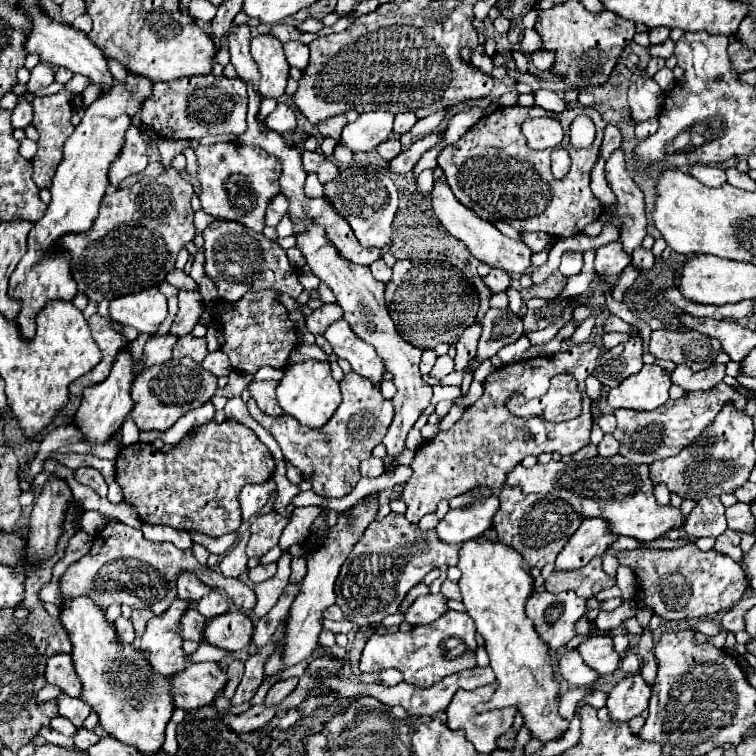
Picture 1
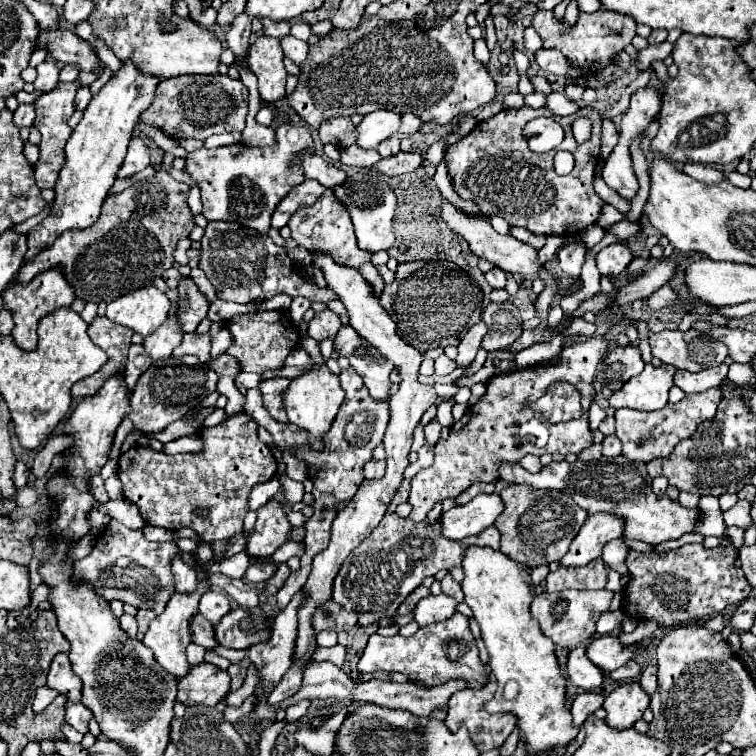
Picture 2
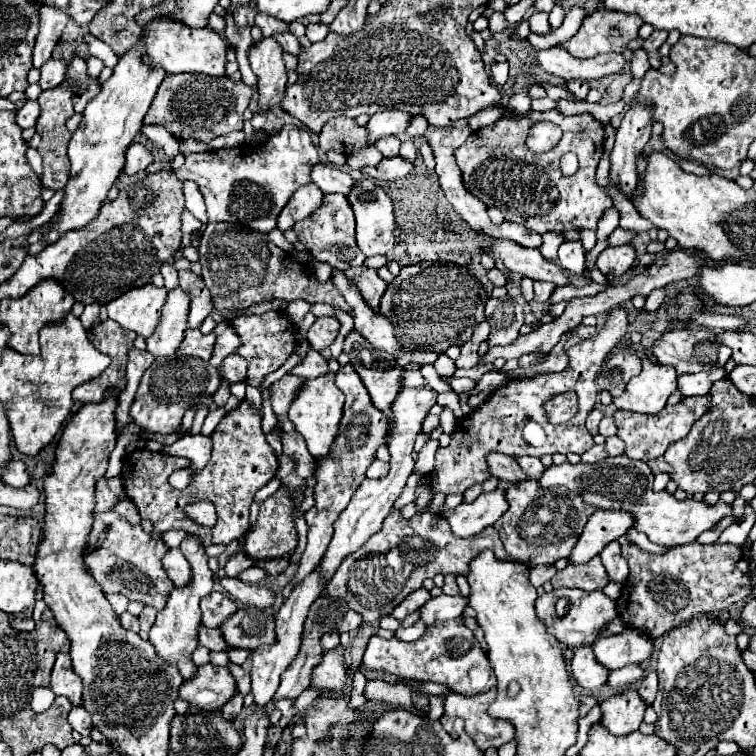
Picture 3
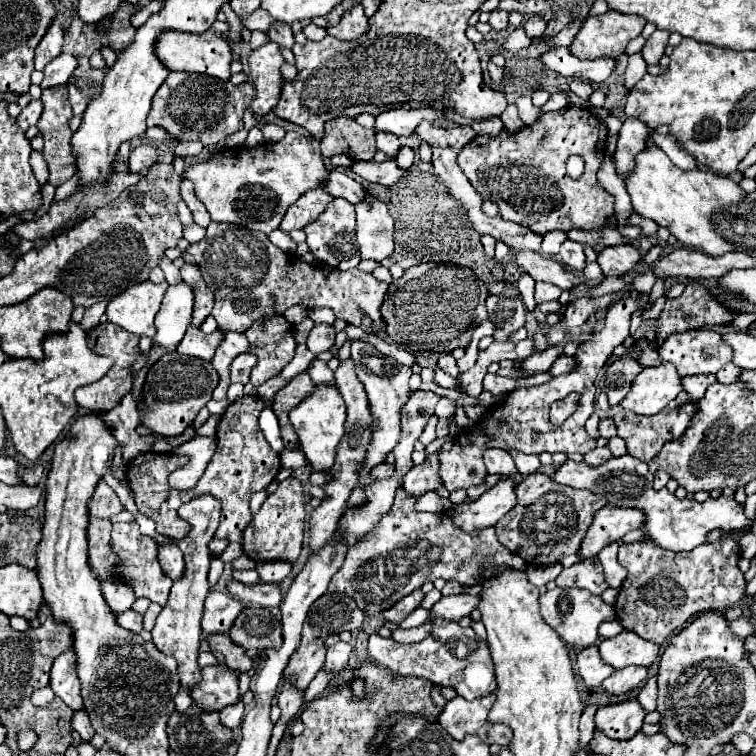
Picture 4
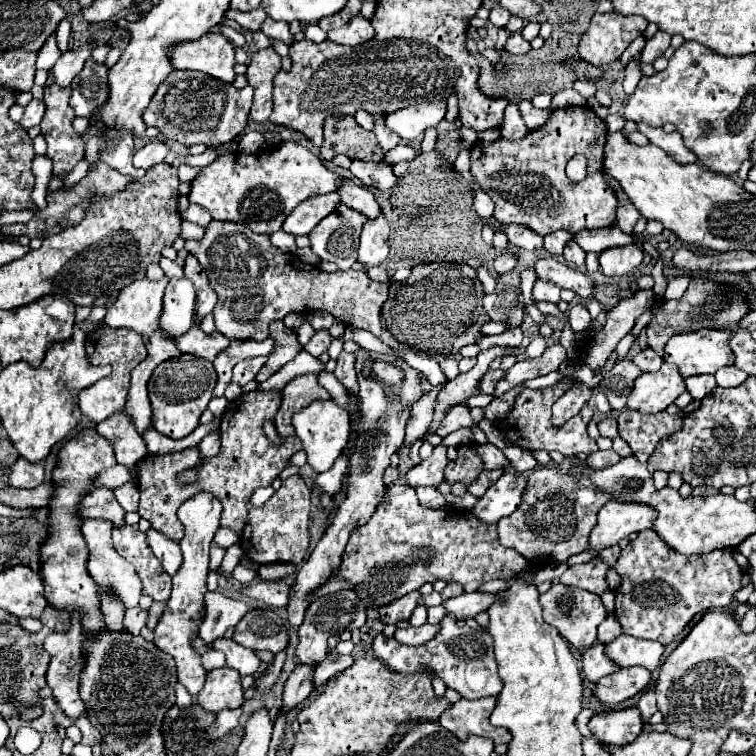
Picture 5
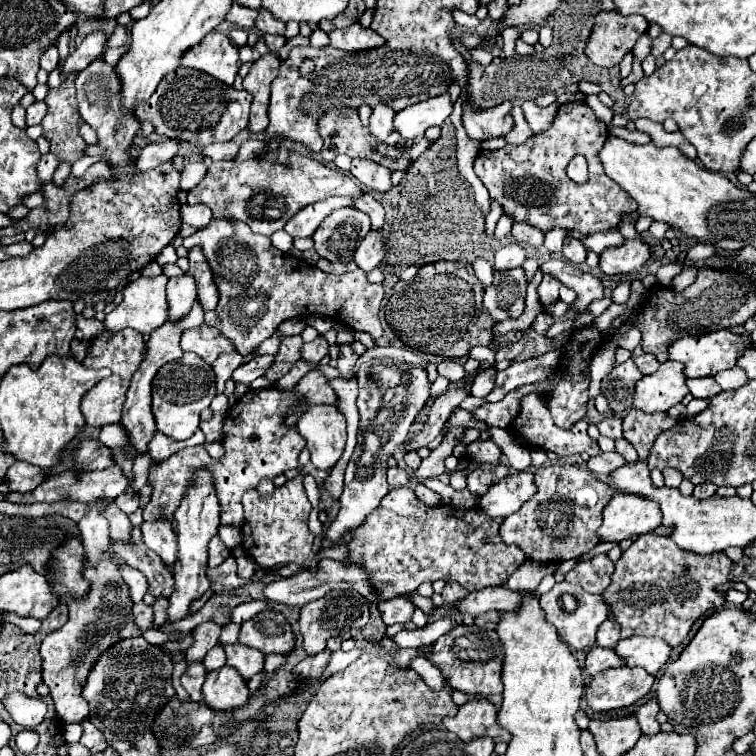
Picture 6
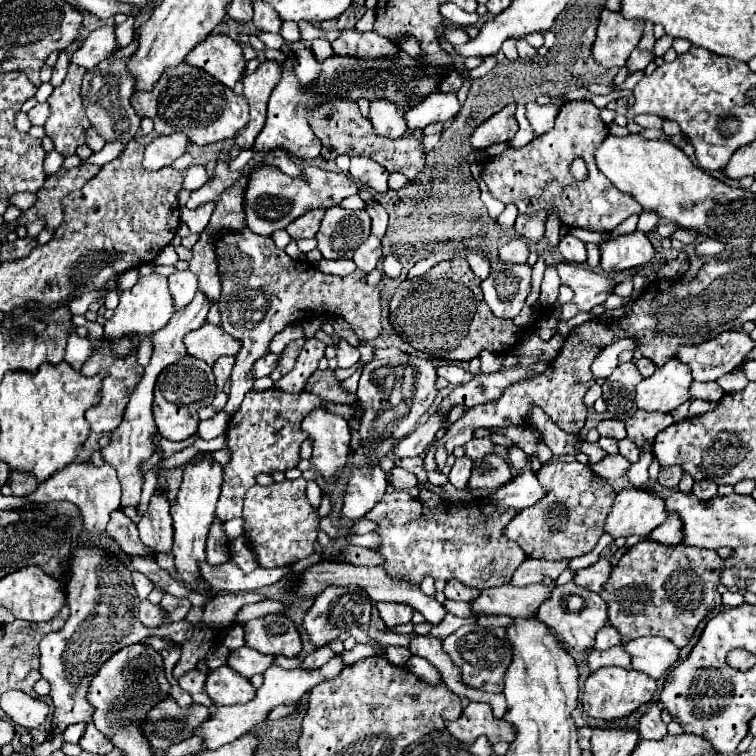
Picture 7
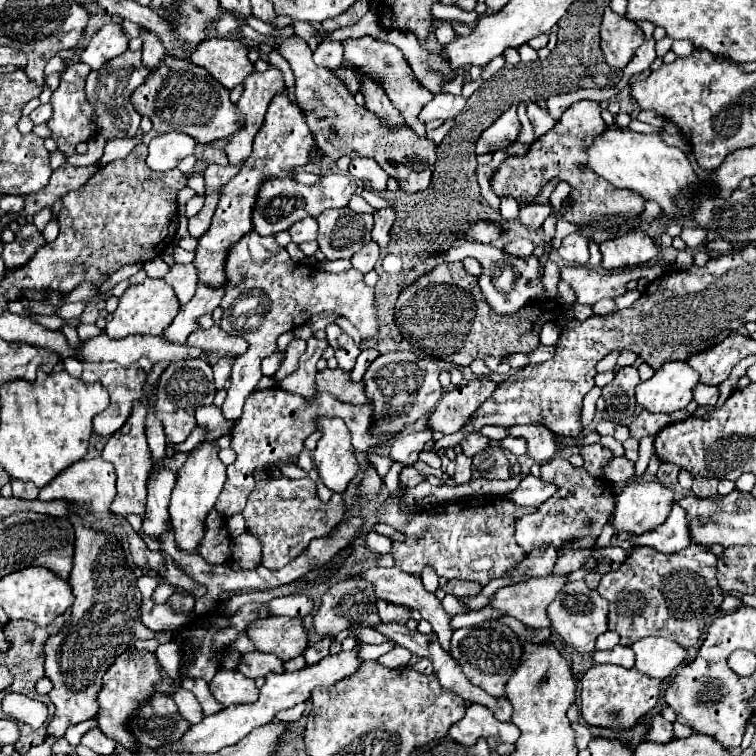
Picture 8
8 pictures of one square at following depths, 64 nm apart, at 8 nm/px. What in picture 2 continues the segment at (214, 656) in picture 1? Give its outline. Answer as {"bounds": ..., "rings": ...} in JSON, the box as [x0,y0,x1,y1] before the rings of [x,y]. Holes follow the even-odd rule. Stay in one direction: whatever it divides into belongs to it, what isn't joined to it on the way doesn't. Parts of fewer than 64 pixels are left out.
{"bounds":[214,646,245,663],"rings":[[[216,646],[214,654],[228,659],[231,663],[241,663],[245,658],[245,650],[222,648],[222,646]]]}

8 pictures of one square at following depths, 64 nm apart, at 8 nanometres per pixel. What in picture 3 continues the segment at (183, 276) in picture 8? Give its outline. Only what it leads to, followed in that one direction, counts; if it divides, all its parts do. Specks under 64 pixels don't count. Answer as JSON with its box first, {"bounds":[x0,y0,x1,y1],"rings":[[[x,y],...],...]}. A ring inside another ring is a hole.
{"bounds":[146,288,190,356],"rings":[[[176,288],[168,292],[168,300],[162,308],[162,320],[156,326],[156,332],[146,338],[146,346],[152,356],[172,356],[176,352],[184,338],[184,330],[188,328],[188,304],[190,298],[182,290]]]}

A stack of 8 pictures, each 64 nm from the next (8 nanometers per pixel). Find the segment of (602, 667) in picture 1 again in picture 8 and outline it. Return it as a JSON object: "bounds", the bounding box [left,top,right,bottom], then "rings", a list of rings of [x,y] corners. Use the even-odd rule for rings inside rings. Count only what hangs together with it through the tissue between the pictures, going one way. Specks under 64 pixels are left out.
{"bounds":[630,638,686,680],"rings":[[[642,638],[630,646],[636,654],[636,670],[650,678],[664,680],[686,660],[686,648],[666,638]]]}

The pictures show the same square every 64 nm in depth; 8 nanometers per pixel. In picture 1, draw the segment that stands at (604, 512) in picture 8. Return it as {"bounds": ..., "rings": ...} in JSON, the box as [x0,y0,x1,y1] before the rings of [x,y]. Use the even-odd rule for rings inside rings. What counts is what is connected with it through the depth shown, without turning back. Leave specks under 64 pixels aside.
{"bounds":[492,486,582,568],"rings":[[[504,486],[498,498],[500,508],[494,516],[492,528],[498,532],[500,542],[512,546],[524,556],[528,566],[544,568],[548,562],[554,562],[558,552],[564,548],[568,538],[578,530],[582,522],[580,516],[574,512],[574,508],[556,496],[524,494],[520,488]]]}

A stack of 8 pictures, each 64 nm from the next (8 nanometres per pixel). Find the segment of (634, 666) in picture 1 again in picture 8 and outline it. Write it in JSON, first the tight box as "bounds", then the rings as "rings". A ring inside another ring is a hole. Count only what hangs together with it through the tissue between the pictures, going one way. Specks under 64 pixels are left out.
{"bounds":[580,664,662,728],"rings":[[[612,664],[592,666],[582,678],[580,690],[580,716],[592,726],[604,728],[632,728],[646,712],[658,706],[662,682],[650,678],[636,668],[622,668]]]}

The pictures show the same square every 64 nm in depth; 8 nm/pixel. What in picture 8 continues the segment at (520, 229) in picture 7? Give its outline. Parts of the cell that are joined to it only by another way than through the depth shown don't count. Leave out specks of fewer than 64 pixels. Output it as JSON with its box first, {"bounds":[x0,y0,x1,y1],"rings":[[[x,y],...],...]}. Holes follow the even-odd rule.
{"bounds":[520,204,552,232],"rings":[[[528,204],[528,206],[522,206],[522,212],[520,212],[520,224],[530,230],[530,232],[538,232],[544,224],[544,220],[550,216],[552,208],[550,204],[548,206],[542,206],[542,204]]]}

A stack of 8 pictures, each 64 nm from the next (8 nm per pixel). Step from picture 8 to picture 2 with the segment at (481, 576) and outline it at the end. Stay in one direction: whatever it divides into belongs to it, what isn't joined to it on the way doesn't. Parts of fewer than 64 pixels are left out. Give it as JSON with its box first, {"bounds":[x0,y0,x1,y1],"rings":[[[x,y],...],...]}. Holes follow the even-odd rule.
{"bounds":[332,514,500,626],"rings":[[[386,514],[372,534],[344,560],[334,580],[332,598],[342,608],[352,608],[352,612],[358,614],[360,626],[380,622],[382,618],[392,618],[404,598],[418,588],[426,576],[434,576],[442,568],[450,570],[460,566],[464,550],[472,544],[500,548],[500,532],[490,526],[478,536],[454,542],[442,536],[440,522],[412,522],[410,518],[400,518],[398,514]]]}

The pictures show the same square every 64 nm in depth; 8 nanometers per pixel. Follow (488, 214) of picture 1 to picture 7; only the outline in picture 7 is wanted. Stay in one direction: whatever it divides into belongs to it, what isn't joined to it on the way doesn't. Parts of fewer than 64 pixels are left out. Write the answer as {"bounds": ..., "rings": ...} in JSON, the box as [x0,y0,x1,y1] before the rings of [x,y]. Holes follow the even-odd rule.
{"bounds":[482,100,642,232],"rings":[[[574,100],[574,102],[566,102],[556,118],[556,126],[534,138],[532,142],[528,142],[524,148],[506,148],[502,154],[488,158],[482,162],[482,180],[486,182],[490,194],[504,202],[504,204],[514,204],[518,208],[520,214],[538,214],[538,210],[546,210],[546,214],[558,212],[558,218],[564,226],[570,228],[584,228],[590,232],[610,232],[614,230],[618,224],[622,224],[628,216],[632,214],[640,214],[642,206],[626,192],[618,190],[596,166],[594,162],[594,150],[604,142],[604,138],[608,136],[608,126],[600,120],[598,116],[598,108],[590,102],[590,100]],[[574,158],[584,158],[588,164],[588,178],[582,182],[576,182],[570,172],[568,166]]]}

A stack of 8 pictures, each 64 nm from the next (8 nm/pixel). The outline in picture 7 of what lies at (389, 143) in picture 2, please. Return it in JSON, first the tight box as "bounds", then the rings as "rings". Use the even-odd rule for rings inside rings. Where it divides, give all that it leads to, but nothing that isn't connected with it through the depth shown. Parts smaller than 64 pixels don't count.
{"bounds":[370,100,406,138],"rings":[[[372,100],[370,102],[370,122],[376,134],[384,138],[402,138],[406,132],[406,122],[402,118],[402,110],[398,110],[388,100]]]}

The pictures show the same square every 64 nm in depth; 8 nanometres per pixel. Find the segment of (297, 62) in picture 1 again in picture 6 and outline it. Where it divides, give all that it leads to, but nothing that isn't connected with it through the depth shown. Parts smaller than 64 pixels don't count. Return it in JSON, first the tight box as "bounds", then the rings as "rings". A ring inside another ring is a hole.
{"bounds":[256,10,286,36],"rings":[[[260,10],[258,20],[256,20],[256,28],[258,28],[262,34],[278,34],[278,36],[284,36],[286,24],[284,24],[284,22],[278,22],[276,18],[272,18],[266,10]]]}

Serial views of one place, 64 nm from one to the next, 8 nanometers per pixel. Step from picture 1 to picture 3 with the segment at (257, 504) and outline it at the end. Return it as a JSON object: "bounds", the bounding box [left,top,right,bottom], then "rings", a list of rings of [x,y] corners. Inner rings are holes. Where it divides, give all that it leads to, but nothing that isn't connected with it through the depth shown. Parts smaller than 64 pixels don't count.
{"bounds":[254,478,280,504],"rings":[[[272,478],[272,480],[270,480],[266,486],[262,486],[262,488],[260,488],[260,490],[254,494],[254,502],[256,502],[256,504],[264,502],[264,500],[266,500],[268,496],[272,496],[272,494],[274,494],[278,488],[280,488],[280,480],[278,480],[278,478]]]}

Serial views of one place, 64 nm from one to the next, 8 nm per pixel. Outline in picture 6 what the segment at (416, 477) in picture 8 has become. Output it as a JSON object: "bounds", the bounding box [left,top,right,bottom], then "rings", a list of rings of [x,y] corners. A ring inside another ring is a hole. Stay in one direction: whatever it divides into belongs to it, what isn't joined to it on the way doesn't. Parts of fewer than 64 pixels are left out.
{"bounds":[388,468,410,486],"rings":[[[388,468],[388,484],[390,486],[406,486],[410,482],[410,476],[400,468]]]}

